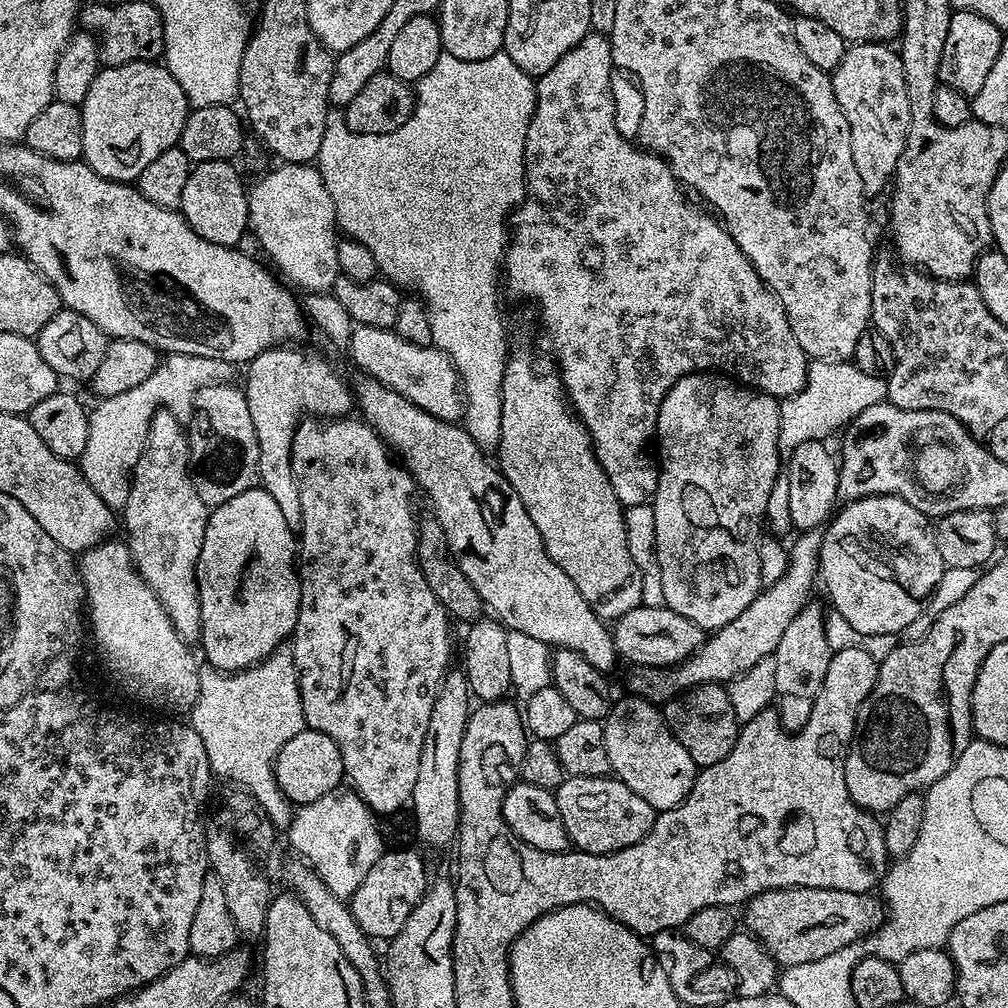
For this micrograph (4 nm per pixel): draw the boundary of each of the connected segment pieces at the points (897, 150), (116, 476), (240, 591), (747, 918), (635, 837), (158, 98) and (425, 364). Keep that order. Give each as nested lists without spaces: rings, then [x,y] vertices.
[[[852,42],[830,75],[834,98],[838,98],[838,106],[842,106],[850,126],[858,178],[862,178],[865,197],[872,198],[884,187],[887,189],[895,177],[910,130],[910,98],[906,94],[902,58],[895,47],[884,42]]]
[[[168,354],[157,363],[156,369],[150,374],[150,378],[138,382],[138,386],[134,386],[130,390],[103,397],[99,401],[100,405],[89,411],[86,448],[82,450],[78,467],[80,473],[86,478],[86,482],[90,482],[90,486],[94,486],[98,498],[102,498],[102,502],[106,502],[108,508],[123,510],[126,506],[126,498],[130,498],[132,474],[136,470],[140,452],[144,449],[146,434],[153,414],[161,410],[167,410],[173,412],[177,418],[191,417],[193,413],[192,403],[198,394],[198,390],[202,390],[211,384],[223,384],[231,381],[233,379],[232,372],[234,372],[233,365],[218,358],[202,358],[194,354],[182,354],[181,356]]]
[[[259,486],[247,488],[242,494],[234,494],[230,502],[222,502],[215,505],[208,513],[206,532],[202,538],[202,550],[198,554],[196,563],[196,586],[198,588],[198,602],[200,603],[200,638],[199,647],[204,647],[204,656],[207,663],[213,668],[219,668],[222,672],[241,672],[242,669],[252,664],[259,664],[270,653],[276,651],[291,637],[292,631],[298,622],[298,610],[300,609],[300,578],[298,575],[298,540],[294,535],[294,529],[288,525],[282,514],[278,502],[266,494],[266,490]]]
[[[775,888],[769,892],[758,894],[747,901],[742,912],[742,924],[764,949],[772,955],[777,965],[789,968],[802,966],[802,962],[818,962],[826,958],[826,954],[834,954],[846,946],[863,941],[865,937],[876,931],[885,919],[886,912],[879,899],[867,892],[847,892],[846,890],[826,890],[825,888]]]
[[[611,775],[594,778],[568,776],[554,791],[569,841],[579,851],[595,856],[605,856],[626,850],[626,846],[634,846],[646,838],[658,815],[650,802],[646,802],[646,798],[638,798],[630,786]]]
[[[135,60],[113,68],[101,67],[79,110],[83,163],[107,180],[136,182],[162,150],[179,145],[190,105],[182,86],[163,63]]]
[[[353,327],[350,339],[346,347],[352,351],[352,360],[358,367],[364,368],[363,375],[374,379],[379,384],[394,389],[406,399],[412,400],[414,406],[421,407],[427,414],[432,414],[434,418],[459,421],[462,416],[462,378],[456,373],[451,358],[444,353],[441,348],[435,346],[414,346],[414,342],[406,342],[390,328],[361,328]]]

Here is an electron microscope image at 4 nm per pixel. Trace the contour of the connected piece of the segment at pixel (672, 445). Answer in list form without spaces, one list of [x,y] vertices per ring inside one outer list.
[[[693,374],[683,376],[666,394],[662,406],[658,410],[656,419],[656,435],[658,448],[658,486],[656,495],[650,503],[654,510],[654,538],[656,539],[656,557],[658,570],[662,574],[662,594],[667,608],[682,614],[682,618],[690,618],[705,630],[715,630],[734,622],[760,591],[760,542],[762,539],[762,525],[766,520],[766,506],[770,502],[770,490],[774,490],[774,482],[782,476],[782,453],[778,442],[780,429],[780,406],[777,397],[768,396],[765,392],[758,392],[755,388],[747,387],[731,378],[720,374]]]

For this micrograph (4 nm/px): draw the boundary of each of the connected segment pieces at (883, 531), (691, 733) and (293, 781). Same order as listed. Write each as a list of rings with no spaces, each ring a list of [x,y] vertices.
[[[867,496],[845,503],[843,507],[840,513],[837,511],[831,517],[823,531],[824,541],[820,547],[818,576],[822,584],[824,580],[831,607],[846,618],[853,633],[860,635],[861,632],[864,636],[903,633],[904,628],[910,626],[918,614],[922,614],[946,567],[942,554],[938,554],[933,525],[929,517],[923,516],[914,510],[914,506],[910,506],[910,502],[897,496]]]
[[[700,684],[687,692],[677,695],[663,705],[664,721],[668,729],[686,746],[686,754],[694,758],[697,769],[709,768],[730,750],[734,750],[734,742],[740,733],[740,720],[735,716],[735,708],[731,705],[730,694],[724,684]]]
[[[305,727],[302,732],[292,733],[290,742],[286,742],[282,750],[278,750],[274,774],[282,794],[296,806],[310,804],[323,795],[330,794],[339,789],[345,779],[342,754],[334,738],[310,727]]]

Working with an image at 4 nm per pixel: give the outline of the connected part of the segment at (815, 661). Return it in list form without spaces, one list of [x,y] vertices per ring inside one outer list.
[[[809,602],[786,626],[786,631],[782,633],[774,657],[776,697],[778,701],[778,711],[780,713],[780,725],[787,732],[800,732],[802,726],[810,718],[810,710],[822,690],[822,682],[826,678],[826,670],[832,661],[834,649],[828,644],[826,634],[826,612],[820,609],[815,602]]]

